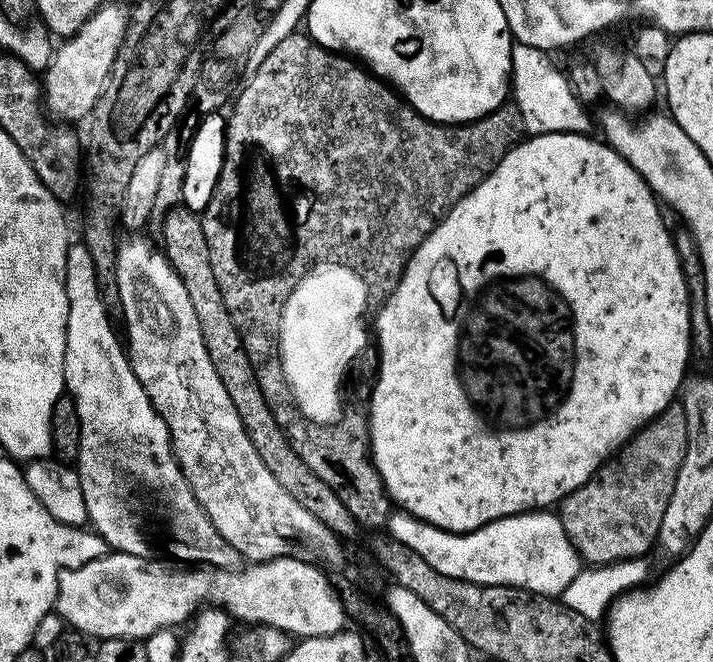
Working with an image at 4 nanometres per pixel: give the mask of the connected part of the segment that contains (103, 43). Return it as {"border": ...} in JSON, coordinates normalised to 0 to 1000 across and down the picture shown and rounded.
{"border":[[[157,3],[147,5],[126,29],[116,35],[105,53],[94,56],[80,68],[80,73],[74,77],[73,91],[59,115],[62,160],[76,178],[79,175],[90,180],[86,183],[101,184],[95,181],[109,181],[115,177],[119,180],[128,174],[129,163],[136,157],[137,148],[146,139],[146,131],[151,125],[163,82],[170,73],[170,65],[178,48],[181,29],[182,18],[178,11],[174,12],[165,6],[157,6]]]}

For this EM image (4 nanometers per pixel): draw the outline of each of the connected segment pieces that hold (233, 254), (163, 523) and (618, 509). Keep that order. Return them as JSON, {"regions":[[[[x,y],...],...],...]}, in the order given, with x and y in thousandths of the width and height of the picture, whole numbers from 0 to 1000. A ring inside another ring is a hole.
{"regions":[[[[417,45],[404,57],[396,60],[379,77],[373,91],[362,100],[355,115],[346,116],[335,134],[328,156],[324,159],[325,175],[320,175],[317,187],[331,193],[331,199],[342,199],[342,211],[321,211],[314,208],[314,230],[331,230],[331,236],[345,239],[344,251],[338,260],[338,279],[334,285],[331,308],[342,319],[342,328],[328,338],[330,358],[320,356],[320,363],[297,363],[295,382],[295,402],[300,402],[300,420],[306,420],[306,438],[311,438],[311,456],[317,456],[317,468],[323,468],[323,480],[328,480],[328,492],[339,511],[339,523],[359,556],[359,569],[365,574],[367,595],[380,600],[381,580],[398,580],[398,565],[393,559],[393,547],[387,536],[390,532],[390,509],[393,505],[393,470],[398,467],[401,450],[415,437],[415,427],[431,417],[439,405],[459,396],[463,399],[484,399],[496,406],[511,423],[518,443],[523,449],[541,450],[558,432],[575,390],[592,372],[592,366],[609,349],[612,340],[641,305],[696,255],[698,245],[717,224],[724,222],[736,210],[738,198],[732,172],[718,154],[708,154],[669,181],[658,181],[655,187],[610,187],[585,169],[576,157],[562,154],[557,140],[532,115],[523,112],[515,101],[506,100],[498,89],[487,83],[467,79],[464,73],[454,73],[445,66],[436,54]],[[393,284],[404,284],[410,290],[410,302],[415,302],[415,314],[410,308],[398,308],[404,296],[393,290]]],[[[101,366],[95,370],[95,382],[93,384],[93,456],[95,458],[95,479],[93,480],[90,585],[94,597],[105,604],[107,618],[109,619],[109,637],[112,639],[112,683],[107,687],[104,705],[108,713],[112,715],[118,763],[123,772],[123,784],[128,796],[146,817],[150,819],[153,829],[164,834],[175,834],[177,837],[205,840],[209,843],[240,843],[243,847],[262,849],[269,855],[296,855],[299,858],[323,860],[337,858],[339,852],[337,834],[328,831],[323,825],[323,819],[317,819],[317,813],[311,813],[311,807],[306,807],[306,801],[300,801],[295,782],[283,770],[281,760],[272,752],[272,746],[266,740],[266,734],[255,716],[252,699],[247,696],[247,687],[241,683],[241,663],[233,650],[233,637],[227,637],[227,631],[216,619],[216,613],[210,607],[205,589],[199,589],[199,577],[194,577],[194,571],[188,565],[185,548],[180,544],[180,533],[175,521],[171,518],[170,509],[167,514],[167,511],[163,509],[161,498],[157,497],[157,483],[151,479],[151,471],[154,471],[153,461],[147,459],[140,447],[140,434],[137,432],[137,420],[135,418],[132,390],[126,387],[126,378],[116,366]]],[[[944,607],[910,640],[895,647],[885,665],[851,696],[850,704],[842,705],[820,731],[811,734],[811,740],[785,757],[785,792],[820,853],[860,852],[864,846],[889,846],[910,838],[907,834],[917,828],[926,807],[928,776],[934,776],[934,764],[940,764],[940,746],[945,746],[951,704],[957,704],[957,692],[962,692],[964,672],[959,615],[952,607]]]]}

